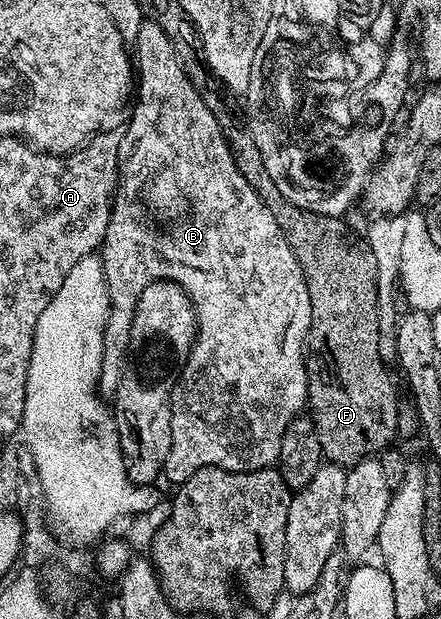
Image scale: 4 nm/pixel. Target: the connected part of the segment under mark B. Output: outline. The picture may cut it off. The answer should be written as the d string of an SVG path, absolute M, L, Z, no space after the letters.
M144 19L144 20L142 20L142 22L141 22L141 23L140 23L140 31L136 31L136 39L135 39L135 40L134 40L134 42L133 42L133 43L132 43L132 57L133 57L133 60L134 60L134 61L135 61L135 62L136 62L136 100L135 100L135 101L134 101L134 102L133 102L133 105L134 105L134 104L135 104L135 105L134 105L134 114L132 114L132 115L131 115L131 117L130 117L130 121L131 121L131 125L130 125L130 126L128 126L128 127L127 127L127 129L126 129L126 130L124 130L124 131L123 131L123 130L121 130L121 133L120 133L120 147L119 147L119 148L118 148L118 187L117 187L117 189L115 189L115 190L114 190L114 203L113 203L113 205L111 205L111 207L110 207L110 218L109 218L109 219L108 219L108 231L107 231L107 232L106 232L106 234L105 234L105 235L104 235L104 239L103 239L103 240L102 240L102 247L101 247L101 250L100 250L100 256L101 256L101 259L102 259L102 270L103 270L103 271L104 271L104 279L105 279L105 280L106 280L106 286L107 286L107 287L108 287L108 295L109 295L109 296L110 296L110 310L109 310L109 311L108 311L108 319L107 319L107 320L106 320L106 322L105 322L105 323L104 323L104 355L103 355L103 356L102 356L102 373L101 373L101 374L100 374L100 376L99 376L99 377L98 377L98 396L99 396L99 397L101 397L101 398L103 398L103 399L110 399L110 398L113 398L113 396L114 396L114 393L115 393L115 392L116 392L116 391L117 391L117 390L118 390L118 384L119 384L119 383L120 383L120 379L121 379L121 378L122 378L122 377L125 377L125 376L127 376L127 373L128 373L128 354L129 354L129 352L130 352L130 332L131 332L131 331L132 331L132 315L133 315L133 314L134 314L134 308L135 308L135 307L136 307L136 303L137 303L137 302L138 302L138 300L139 300L139 299L140 299L140 295L141 295L141 294L142 294L142 292L143 292L143 291L144 291L144 287L148 287L148 286L149 286L149 285L151 285L151 283L153 283L153 282L154 282L154 281L174 281L174 282L175 282L175 283L177 283L177 284L178 284L178 286L179 286L179 287L180 287L180 288L181 288L181 289L182 289L182 290L184 290L184 292L186 292L186 294L188 294L188 296L190 296L190 301L191 301L191 303L193 303L193 305L194 305L194 314L195 314L195 315L196 315L196 316L197 316L197 317L198 317L198 335L197 335L197 337L195 337L195 339L194 339L194 346L193 346L193 347L192 347L192 351L191 351L191 352L190 352L190 354L189 354L189 355L188 355L188 359L187 359L187 360L186 360L186 366L184 366L184 367L183 367L183 369L182 369L182 371L181 371L181 373L179 373L179 374L178 374L178 381L177 381L177 382L176 382L176 383L175 383L175 384L174 384L174 390L173 390L173 391L171 391L171 392L170 392L170 422L171 422L171 423L172 423L172 447L171 447L171 448L170 448L170 454L169 454L169 455L168 455L168 459L167 459L167 460L166 460L166 467L165 467L165 470L164 470L164 477L165 477L165 480L167 480L167 479L168 479L168 480L170 480L170 481L174 481L174 482L173 482L173 483L181 483L181 482L184 482L184 481L187 481L187 479L189 479L189 477L191 477L191 476L192 476L192 475L196 475L196 471L197 471L197 470L198 470L198 469L199 469L199 468L200 468L200 467L220 467L220 468L221 468L221 469L227 469L227 470L228 470L228 471L236 471L236 472L237 472L237 473L255 473L255 472L256 472L256 470L257 470L257 469L269 469L269 468L271 468L271 466L273 466L273 465L274 465L274 464L275 464L275 462L277 462L277 460L278 460L278 456L279 456L279 455L280 455L280 447L281 447L281 440L282 440L282 439L283 439L283 438L284 438L284 433L285 433L285 429L286 429L286 428L287 428L287 427L288 427L288 425L289 425L289 424L290 424L290 423L292 423L292 421L293 421L293 419L294 419L294 417L297 417L297 416L299 416L299 414L301 414L301 413L302 413L302 412L303 412L303 410L305 410L305 409L306 409L306 408L307 408L307 405L308 405L308 378L307 378L307 376L306 376L306 355L307 355L307 352L306 352L306 338L307 338L307 337L309 337L309 335L310 335L310 324L311 324L311 323L312 323L312 303L311 303L311 302L310 302L310 300L309 300L309 299L308 299L308 287L307 287L307 286L306 286L306 276L305 276L305 275L304 275L304 271L303 271L303 270L302 270L302 268L301 268L301 267L300 267L300 263L299 263L299 262L298 262L298 260L297 260L297 259L296 259L296 255L295 255L295 254L294 254L294 252L293 252L293 251L292 251L292 247L291 247L291 246L290 246L290 245L289 245L289 243L288 243L288 242L287 242L287 241L286 241L286 240L285 240L285 239L284 239L284 235L283 235L283 234L282 234L282 229L281 229L281 227L280 227L280 226L279 226L279 225L278 225L278 224L277 224L277 223L276 223L276 219L272 219L272 211L268 211L268 207L267 207L267 206L266 206L266 204L264 204L264 202L263 202L263 201L262 201L262 200L261 200L261 199L260 199L260 195L256 195L256 191L255 191L255 190L254 190L254 188L253 188L253 187L251 187L251 185L250 185L250 184L249 184L249 183L248 183L248 179L244 179L244 175L240 175L240 167L236 167L236 163L235 163L235 162L234 162L234 160L233 160L233 159L232 159L232 151L231 151L231 150L230 150L230 145L229 145L229 143L228 143L228 142L226 142L226 140L225 140L225 139L224 139L224 135L223 135L223 134L222 134L222 132L221 132L221 131L220 131L220 123L216 123L216 115L212 115L212 111L208 111L208 103L204 103L204 99L203 99L203 98L202 98L202 97L201 97L201 96L200 96L200 95L199 95L199 94L198 94L198 92L197 92L197 91L196 91L196 87L195 87L195 86L194 86L194 85L193 85L193 83L191 83L191 81L190 81L190 82L188 82L188 83L184 83L184 85L182 85L182 83L180 83L180 73L186 73L186 72L185 72L185 71L178 71L178 68L179 68L179 67L180 67L180 66L182 66L182 64L181 64L181 63L176 63L176 58L177 58L177 57L172 57L172 50L174 50L174 49L175 49L175 48L176 48L176 41L175 41L175 38L173 38L173 39L172 39L172 38L170 38L170 37L169 37L169 35L168 35L168 34L166 34L166 29L165 29L165 27L164 27L164 26L162 26L162 25L161 25L161 23L160 23L160 22L158 22L158 21L150 21L150 19Z

